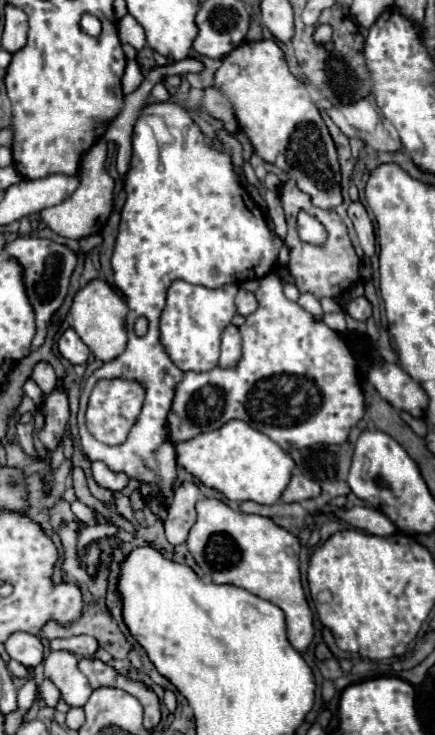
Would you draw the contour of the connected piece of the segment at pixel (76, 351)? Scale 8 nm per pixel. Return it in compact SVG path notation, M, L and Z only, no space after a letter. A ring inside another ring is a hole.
M68 328L60 336L58 350L72 364L86 364L88 362L88 356L90 356L90 348L80 340L80 336L72 328Z

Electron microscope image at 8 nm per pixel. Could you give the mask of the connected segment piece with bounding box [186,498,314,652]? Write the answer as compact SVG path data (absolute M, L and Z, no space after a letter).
M202 498L196 504L196 512L198 520L192 526L186 544L200 568L216 584L232 584L276 604L286 616L290 644L298 652L304 652L314 638L314 626L312 612L300 584L298 538L280 528L272 518L236 512L218 498Z

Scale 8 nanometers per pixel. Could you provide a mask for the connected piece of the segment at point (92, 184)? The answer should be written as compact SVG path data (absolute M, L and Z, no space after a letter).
M96 142L96 146L92 146L92 150L88 150L88 154L84 156L84 178L78 186L78 190L74 194L70 194L64 202L44 208L40 212L40 218L44 220L44 224L48 228L52 228L56 234L64 236L64 238L86 238L90 234L98 234L106 220L108 214L112 210L112 196L114 196L114 180L110 178L110 174L104 168L104 160L106 160L106 142Z

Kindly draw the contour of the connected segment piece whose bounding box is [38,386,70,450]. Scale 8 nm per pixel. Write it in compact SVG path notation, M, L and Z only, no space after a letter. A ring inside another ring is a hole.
M62 386L54 388L48 398L46 398L46 426L38 434L40 440L48 450L54 450L64 434L66 422L70 416L70 406L68 406L68 394Z

